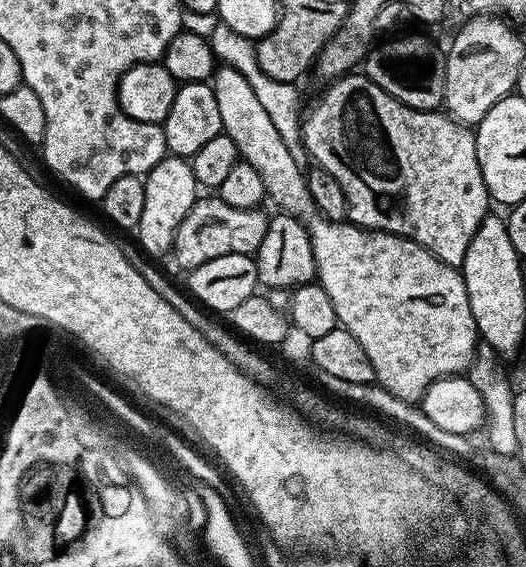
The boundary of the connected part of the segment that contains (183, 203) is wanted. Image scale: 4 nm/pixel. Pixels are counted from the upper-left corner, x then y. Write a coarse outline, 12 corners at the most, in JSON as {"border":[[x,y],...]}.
{"border":[[168,154],[144,186],[136,229],[143,253],[171,251],[199,199],[187,157]]}

